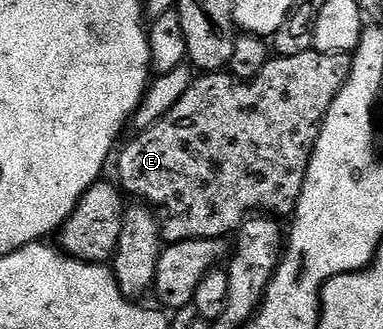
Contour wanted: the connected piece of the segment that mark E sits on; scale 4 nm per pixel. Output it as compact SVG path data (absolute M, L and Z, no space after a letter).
M311 48L303 55L274 56L263 67L263 71L259 71L257 76L248 79L235 77L228 71L201 73L194 76L192 83L187 87L187 91L183 91L183 99L179 99L179 103L175 103L175 107L171 107L171 111L167 111L167 115L163 115L163 119L159 119L151 127L140 130L136 134L137 138L134 141L127 142L128 140L126 140L120 146L120 149L122 148L121 154L119 154L119 149L115 157L118 177L116 177L116 180L119 182L120 188L130 198L133 196L133 199L144 203L148 208L152 209L161 228L161 240L165 243L189 241L193 237L228 238L228 233L229 236L236 234L242 223L250 215L256 214L258 211L265 215L272 215L277 219L285 219L285 216L288 218L290 215L296 214L297 200L303 191L307 167L311 163L313 148L321 134L321 125L325 121L325 116L331 107L331 103L335 103L339 91L347 83L352 66L353 58L348 53L320 53L317 49Z

